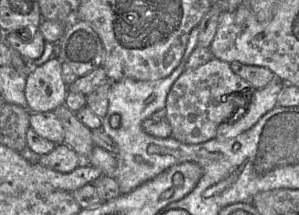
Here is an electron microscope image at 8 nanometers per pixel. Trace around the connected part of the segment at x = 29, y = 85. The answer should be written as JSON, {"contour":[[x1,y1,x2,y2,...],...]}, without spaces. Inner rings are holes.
{"contour":[[50,58,27,77,25,96,31,113,54,111,65,104,68,86,62,78,62,63]]}

